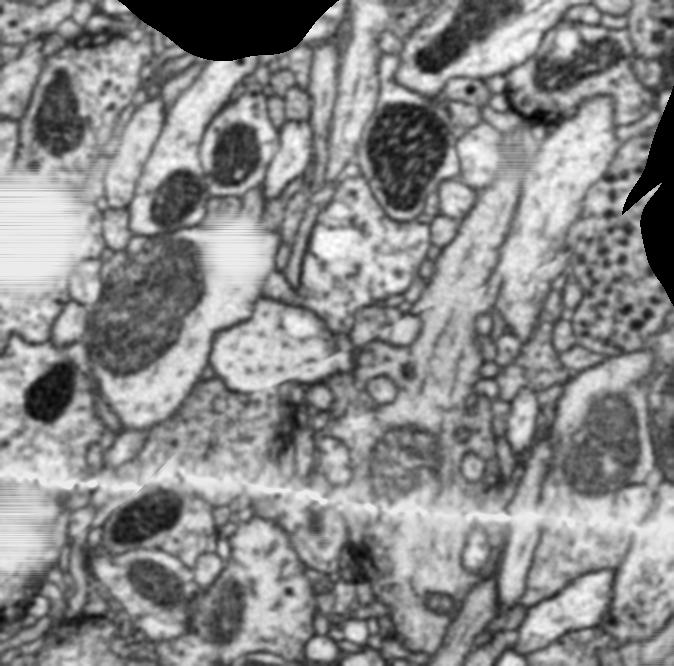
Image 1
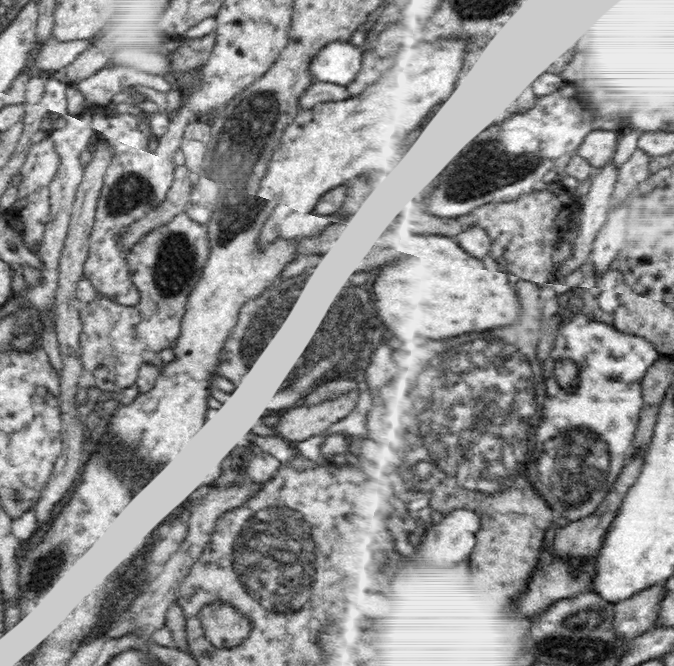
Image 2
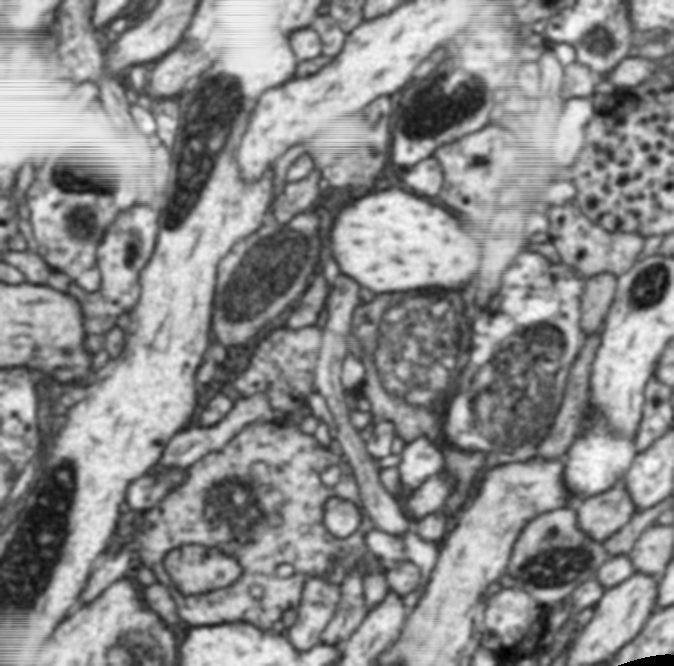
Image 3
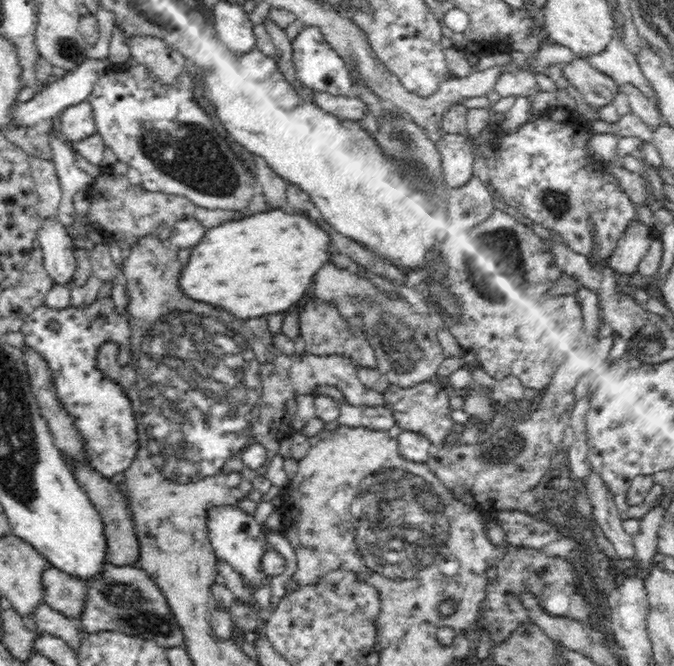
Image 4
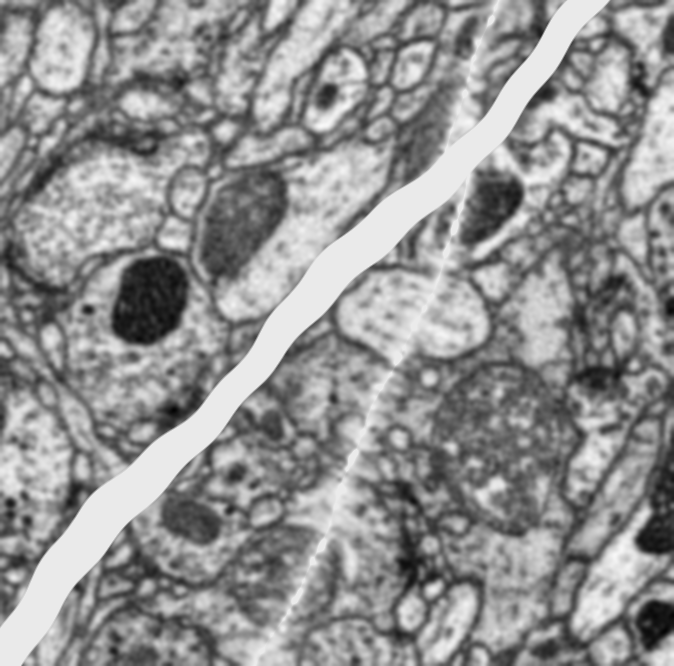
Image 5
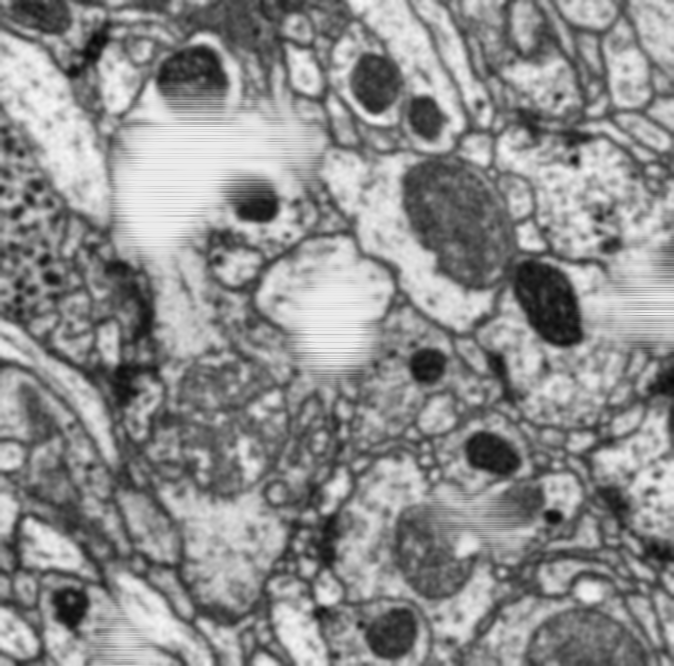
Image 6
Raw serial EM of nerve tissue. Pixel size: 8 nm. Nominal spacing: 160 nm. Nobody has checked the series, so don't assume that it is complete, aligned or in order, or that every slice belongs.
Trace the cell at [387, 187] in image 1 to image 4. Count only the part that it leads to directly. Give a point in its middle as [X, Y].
[74, 88]

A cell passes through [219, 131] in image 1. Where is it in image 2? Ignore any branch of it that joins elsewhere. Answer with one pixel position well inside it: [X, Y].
[338, 64]

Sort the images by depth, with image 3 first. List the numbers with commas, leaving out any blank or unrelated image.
3, 2, 4, 5, 6, 1

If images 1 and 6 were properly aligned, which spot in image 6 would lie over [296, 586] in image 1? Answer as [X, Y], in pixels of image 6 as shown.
[360, 531]

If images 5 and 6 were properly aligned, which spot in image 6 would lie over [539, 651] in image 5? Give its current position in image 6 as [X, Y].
[187, 628]

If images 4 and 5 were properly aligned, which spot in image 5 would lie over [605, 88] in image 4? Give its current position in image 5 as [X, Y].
[40, 112]

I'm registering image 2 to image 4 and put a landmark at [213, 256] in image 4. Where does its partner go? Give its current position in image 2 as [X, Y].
[467, 279]

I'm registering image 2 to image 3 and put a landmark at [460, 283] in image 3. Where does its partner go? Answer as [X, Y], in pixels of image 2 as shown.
[523, 339]

